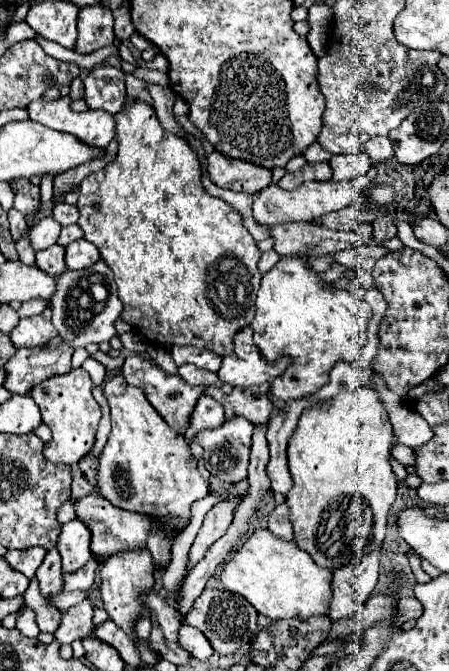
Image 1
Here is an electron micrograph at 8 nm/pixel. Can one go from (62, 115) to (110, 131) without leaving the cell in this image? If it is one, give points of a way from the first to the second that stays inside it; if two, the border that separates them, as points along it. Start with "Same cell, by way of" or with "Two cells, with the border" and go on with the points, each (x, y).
Same cell, by way of (93, 122)

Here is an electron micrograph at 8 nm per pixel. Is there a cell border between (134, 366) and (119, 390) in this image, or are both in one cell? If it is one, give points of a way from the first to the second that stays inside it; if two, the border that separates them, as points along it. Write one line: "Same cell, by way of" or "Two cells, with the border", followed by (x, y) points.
Two cells, with the border (121, 375), (130, 386), (137, 386), (142, 389), (154, 410), (172, 428), (184, 433)

